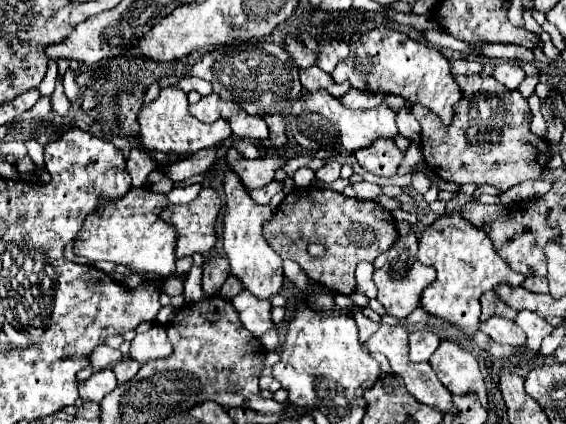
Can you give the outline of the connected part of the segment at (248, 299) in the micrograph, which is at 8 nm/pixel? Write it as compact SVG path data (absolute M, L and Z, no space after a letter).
M250 292L236 294L230 304L234 304L234 310L238 312L244 328L248 328L256 338L260 338L266 330L276 328L276 324L270 318L270 302L268 300L254 300Z

